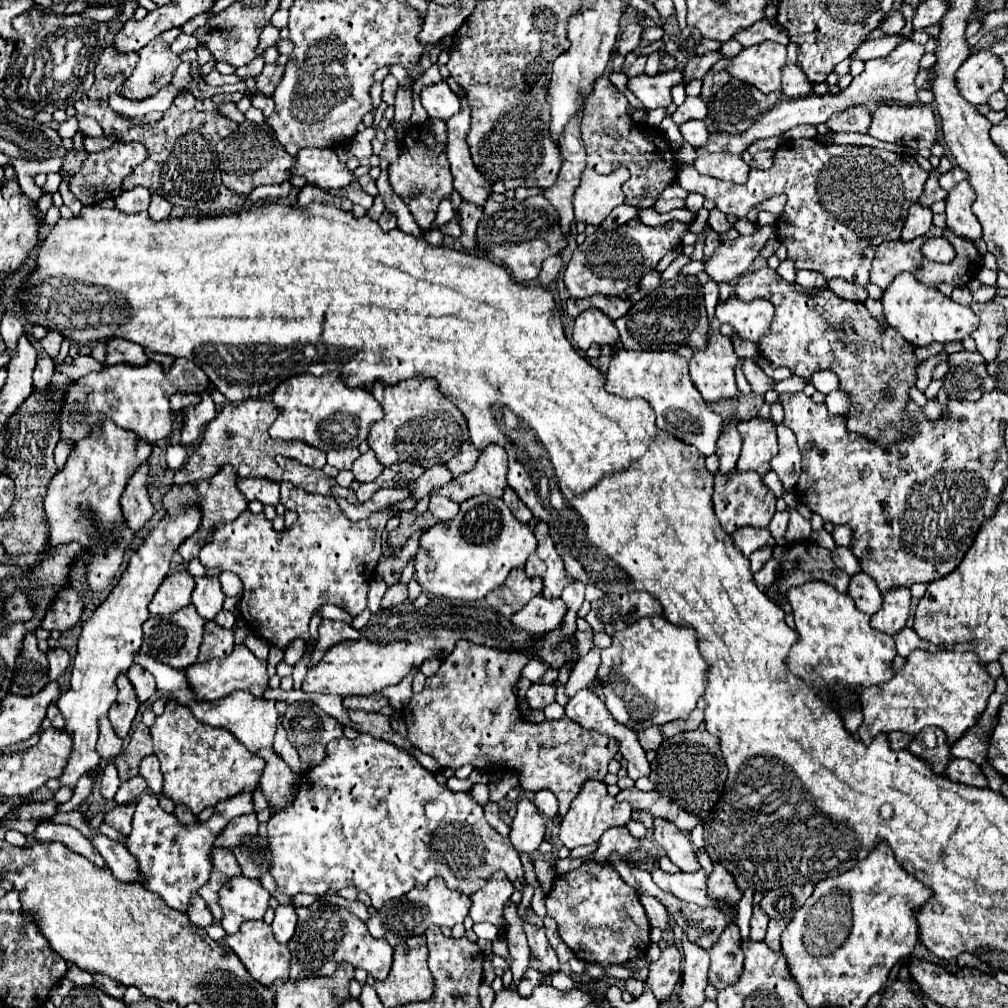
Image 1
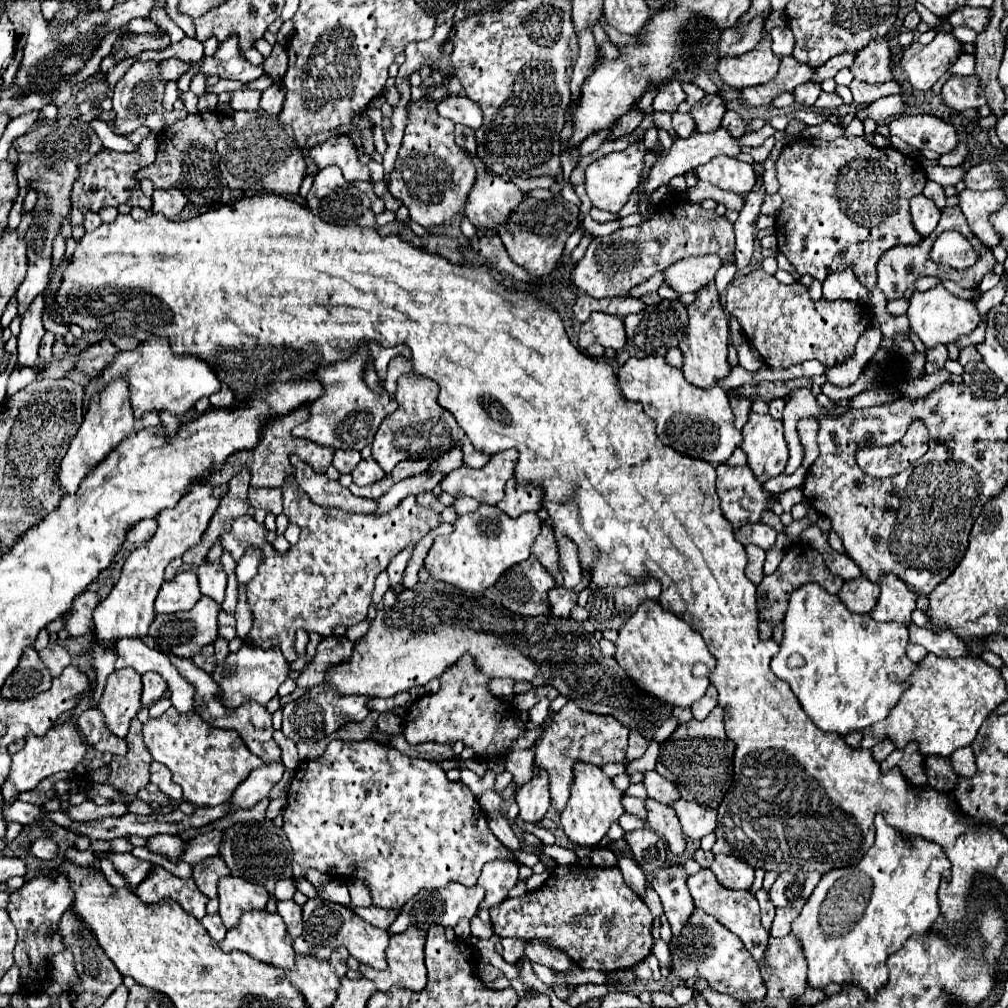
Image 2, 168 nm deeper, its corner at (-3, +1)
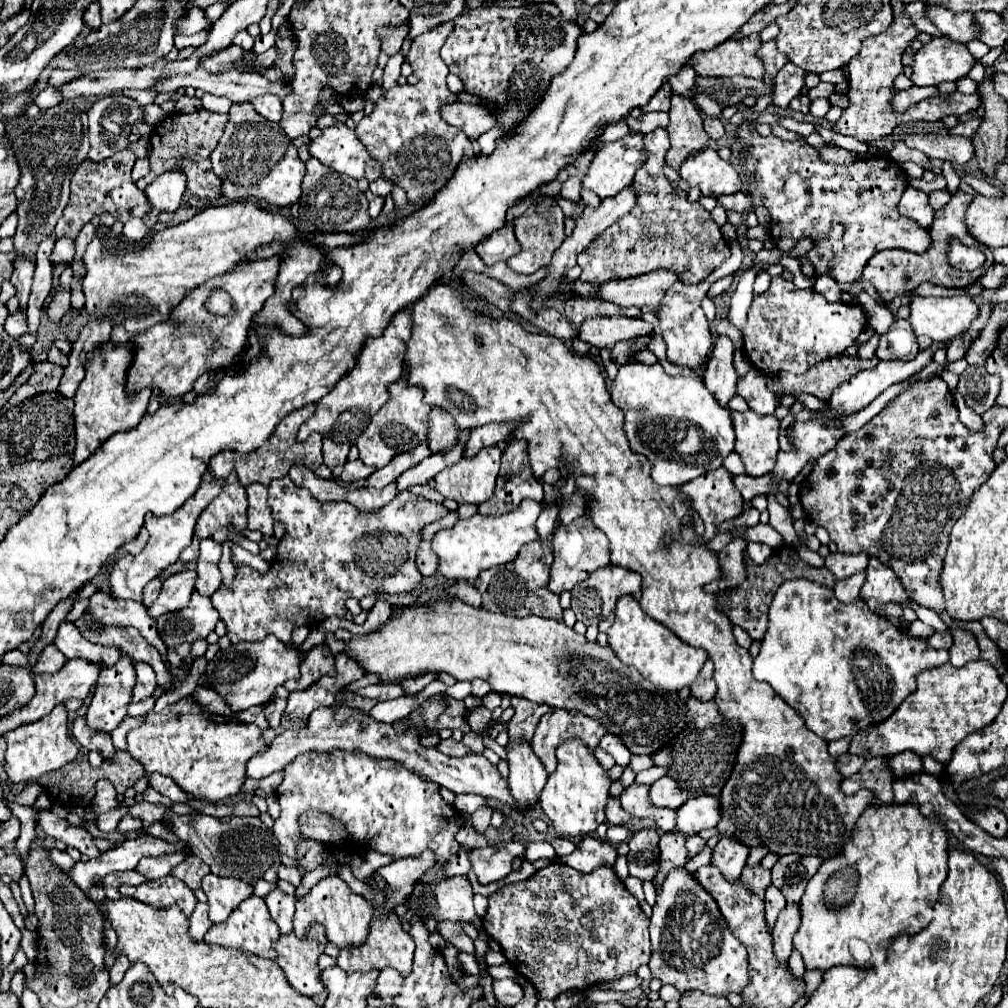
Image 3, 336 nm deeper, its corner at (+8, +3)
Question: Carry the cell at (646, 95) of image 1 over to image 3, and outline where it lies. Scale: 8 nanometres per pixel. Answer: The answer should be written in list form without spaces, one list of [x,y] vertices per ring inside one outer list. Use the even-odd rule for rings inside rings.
[[[664,83],[660,87],[660,91],[656,91],[656,95],[648,101],[648,105],[642,107],[642,113],[648,113],[648,111],[668,111],[670,109],[670,97],[672,97],[672,87],[670,87],[670,83]]]

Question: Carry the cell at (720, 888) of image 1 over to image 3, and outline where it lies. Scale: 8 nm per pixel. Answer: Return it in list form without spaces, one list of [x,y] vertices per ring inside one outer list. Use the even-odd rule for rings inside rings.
[[[722,837],[718,841],[718,845],[712,849],[712,865],[718,867],[720,873],[732,883],[732,881],[740,879],[748,853],[750,853],[750,849],[744,847],[742,843]]]

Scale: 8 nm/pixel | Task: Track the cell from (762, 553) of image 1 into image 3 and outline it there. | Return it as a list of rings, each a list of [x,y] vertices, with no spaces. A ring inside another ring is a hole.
[[[732,539],[720,553],[720,565],[722,565],[722,579],[716,583],[710,583],[704,587],[704,591],[720,591],[726,587],[738,587],[744,577],[746,577],[746,567],[744,567],[744,551],[746,551],[746,541],[744,539]]]

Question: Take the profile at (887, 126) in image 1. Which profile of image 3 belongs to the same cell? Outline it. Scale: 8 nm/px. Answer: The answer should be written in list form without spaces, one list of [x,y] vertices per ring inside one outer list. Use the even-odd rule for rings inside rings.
[[[908,133],[908,135],[904,135],[904,143],[912,149],[922,151],[930,159],[936,157],[942,161],[950,161],[952,165],[966,165],[970,161],[970,157],[974,155],[972,141],[968,137],[960,137],[960,135]]]

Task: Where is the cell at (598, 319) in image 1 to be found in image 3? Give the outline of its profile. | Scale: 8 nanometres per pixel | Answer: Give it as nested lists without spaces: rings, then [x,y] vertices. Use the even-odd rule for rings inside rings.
[[[590,317],[578,329],[578,339],[598,349],[612,349],[618,341],[652,335],[652,325],[634,317]]]

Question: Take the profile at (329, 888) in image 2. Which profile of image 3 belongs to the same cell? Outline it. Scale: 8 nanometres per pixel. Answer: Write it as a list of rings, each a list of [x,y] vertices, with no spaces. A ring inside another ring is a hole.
[[[280,865],[278,877],[284,879],[284,881],[288,881],[288,883],[292,883],[294,887],[298,887],[298,885],[302,883],[302,873],[300,873],[298,869],[294,869],[294,867],[284,867],[284,865]]]

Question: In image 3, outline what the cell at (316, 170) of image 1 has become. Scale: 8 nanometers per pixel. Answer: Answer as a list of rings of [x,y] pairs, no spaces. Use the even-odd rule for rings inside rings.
[[[344,123],[326,127],[320,137],[312,139],[308,149],[320,163],[352,179],[376,181],[380,177],[380,167],[372,161],[354,131],[350,131]]]

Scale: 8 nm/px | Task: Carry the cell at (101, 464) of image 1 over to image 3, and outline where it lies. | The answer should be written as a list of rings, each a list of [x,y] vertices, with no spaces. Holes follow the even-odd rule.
[[[104,343],[100,345],[94,355],[86,363],[86,377],[80,383],[76,395],[74,395],[74,427],[76,427],[76,447],[72,453],[72,463],[74,467],[88,459],[110,435],[118,431],[130,431],[134,429],[140,419],[146,415],[148,399],[152,391],[140,391],[134,397],[124,395],[124,379],[126,379],[126,369],[132,363],[132,345],[122,343],[122,345],[112,345]]]

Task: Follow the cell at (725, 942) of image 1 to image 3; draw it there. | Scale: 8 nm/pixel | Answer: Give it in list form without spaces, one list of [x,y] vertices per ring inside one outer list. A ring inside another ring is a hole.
[[[684,867],[670,871],[660,887],[650,917],[650,939],[652,939],[652,955],[648,967],[652,971],[652,977],[660,979],[662,983],[674,985],[680,993],[698,989],[706,995],[728,997],[730,993],[740,993],[748,985],[748,957],[744,945],[730,933],[714,899],[696,883],[694,875]]]

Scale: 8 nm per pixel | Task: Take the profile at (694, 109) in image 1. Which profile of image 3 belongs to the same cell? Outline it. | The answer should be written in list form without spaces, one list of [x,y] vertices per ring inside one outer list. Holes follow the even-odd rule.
[[[684,65],[678,75],[668,79],[668,83],[672,85],[672,91],[676,95],[684,95],[684,97],[692,99],[692,87],[696,87],[696,71],[692,71],[692,67]]]

